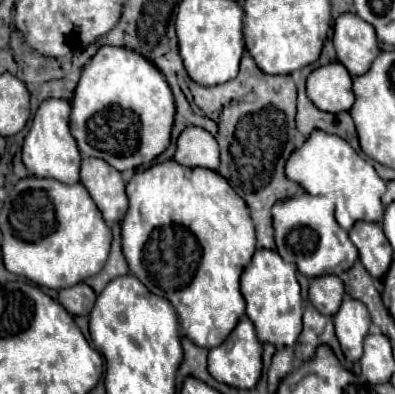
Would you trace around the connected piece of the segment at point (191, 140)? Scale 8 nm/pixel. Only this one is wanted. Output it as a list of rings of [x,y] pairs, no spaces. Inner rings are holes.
[[[187,126],[179,138],[175,148],[175,160],[183,166],[201,166],[217,170],[219,166],[219,146],[217,140],[203,128]]]

